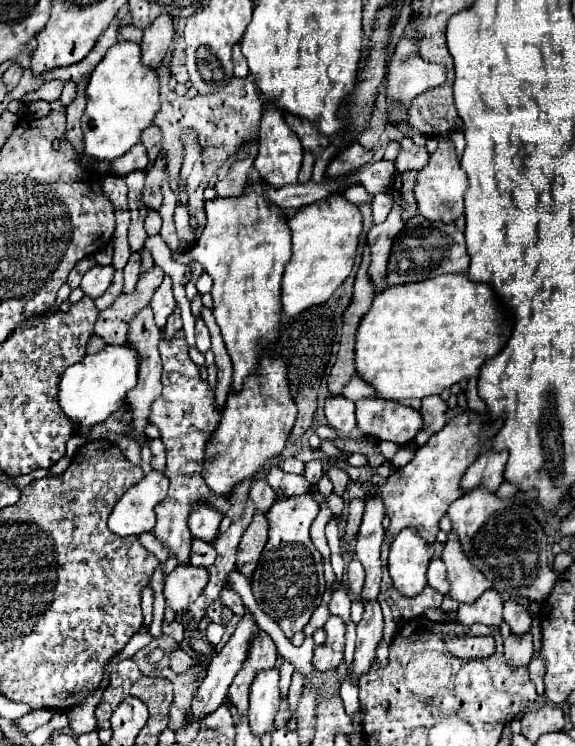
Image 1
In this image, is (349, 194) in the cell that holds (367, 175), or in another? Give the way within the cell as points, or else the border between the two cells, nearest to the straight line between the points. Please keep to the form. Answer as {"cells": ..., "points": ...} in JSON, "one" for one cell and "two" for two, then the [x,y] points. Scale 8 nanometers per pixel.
{"cells":"two","points":[[353,182],[364,186],[364,188],[366,188],[366,190],[373,196]]}

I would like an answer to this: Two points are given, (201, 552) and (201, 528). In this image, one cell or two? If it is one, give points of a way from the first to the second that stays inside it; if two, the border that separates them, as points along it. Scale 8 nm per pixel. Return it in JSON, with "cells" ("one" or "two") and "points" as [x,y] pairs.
{"cells":"two","points":[[193,538],[199,538],[200,540],[204,540],[204,542],[212,543]]}

